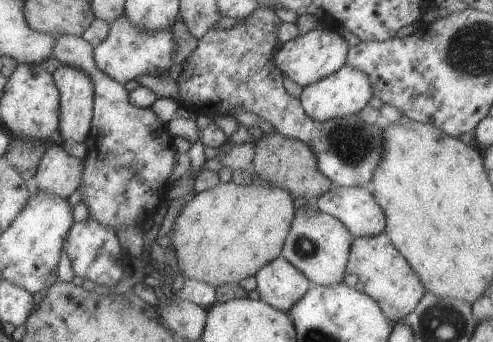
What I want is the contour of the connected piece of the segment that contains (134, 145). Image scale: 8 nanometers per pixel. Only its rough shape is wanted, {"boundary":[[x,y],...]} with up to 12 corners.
{"boundary":[[83,37],[54,58],[93,83],[79,189],[91,219],[146,229],[169,202],[173,136],[95,62]]}

